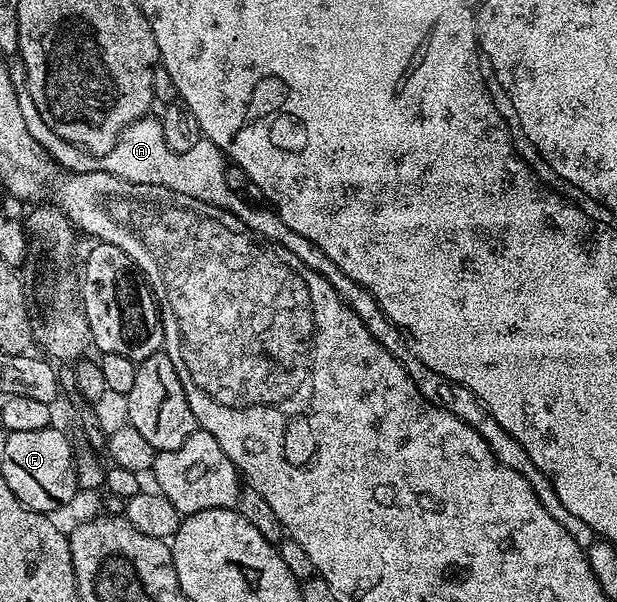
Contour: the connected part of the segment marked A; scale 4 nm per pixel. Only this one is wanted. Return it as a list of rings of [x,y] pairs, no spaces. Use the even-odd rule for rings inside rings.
[[[30,98],[21,99],[21,114],[25,117],[25,126],[29,126],[29,134],[33,134],[33,138],[37,138],[37,142],[44,150],[68,172],[94,172],[98,169],[100,172],[113,174],[117,178],[128,180],[134,184],[152,184],[153,186],[165,186],[169,190],[177,190],[177,194],[197,198],[197,202],[209,202],[209,206],[215,206],[233,214],[245,227],[253,230],[255,235],[263,237],[264,240],[272,240],[274,244],[280,244],[285,250],[289,250],[289,254],[297,254],[297,258],[301,258],[301,262],[305,262],[305,266],[309,266],[309,270],[321,274],[321,278],[325,278],[331,283],[333,290],[337,290],[339,297],[353,309],[357,318],[361,318],[361,322],[365,322],[365,330],[369,330],[369,334],[373,334],[373,338],[377,338],[377,342],[381,342],[381,346],[385,346],[385,350],[389,350],[389,354],[393,354],[393,358],[397,358],[397,362],[401,362],[401,366],[405,366],[413,386],[417,386],[417,390],[425,399],[433,402],[433,406],[441,406],[445,410],[449,410],[449,414],[453,414],[469,426],[473,426],[473,430],[477,430],[477,434],[481,434],[481,438],[485,438],[489,450],[493,450],[493,454],[498,460],[505,462],[505,466],[509,466],[509,470],[517,470],[517,474],[521,474],[531,483],[541,506],[545,506],[545,510],[549,510],[549,514],[553,514],[553,518],[557,518],[557,522],[561,522],[561,526],[565,526],[565,530],[569,530],[569,535],[573,537],[573,542],[577,542],[577,546],[586,550],[588,546],[595,543],[597,537],[594,530],[585,526],[585,522],[581,522],[581,518],[575,517],[570,510],[565,510],[565,505],[561,502],[561,498],[557,498],[549,478],[545,478],[545,474],[541,470],[537,470],[533,458],[529,458],[529,454],[525,454],[521,442],[517,442],[517,438],[513,438],[503,429],[501,422],[497,422],[497,418],[493,418],[493,414],[489,414],[487,407],[469,389],[460,384],[451,383],[441,374],[437,374],[437,370],[429,370],[429,366],[425,366],[425,362],[421,362],[421,358],[417,358],[415,349],[411,347],[403,329],[398,328],[384,314],[377,298],[373,298],[373,294],[369,294],[369,290],[365,290],[363,286],[353,282],[353,278],[349,278],[349,274],[345,274],[345,270],[341,270],[341,266],[337,266],[337,262],[329,259],[312,240],[301,238],[301,234],[297,234],[297,230],[289,230],[289,226],[285,226],[279,215],[270,207],[241,202],[241,198],[237,198],[237,194],[233,194],[233,190],[229,190],[229,182],[225,182],[228,161],[225,159],[223,151],[217,146],[213,146],[213,142],[204,138],[197,142],[197,146],[185,150],[185,154],[176,154],[173,150],[169,150],[169,146],[165,146],[162,123],[156,117],[154,120],[154,115],[148,114],[142,120],[135,120],[120,134],[113,150],[98,157],[88,154],[85,149],[78,148],[75,144],[65,142],[65,138],[53,134],[53,130],[49,130],[49,126],[45,126],[45,118],[41,118],[36,104]]]

